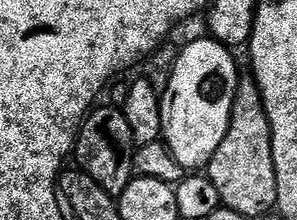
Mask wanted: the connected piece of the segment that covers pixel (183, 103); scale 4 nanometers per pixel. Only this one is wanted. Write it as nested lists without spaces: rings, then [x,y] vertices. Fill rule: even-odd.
[[[211,38],[179,49],[170,82],[160,97],[162,142],[186,170],[203,169],[214,158],[230,126],[238,75],[231,51]]]

